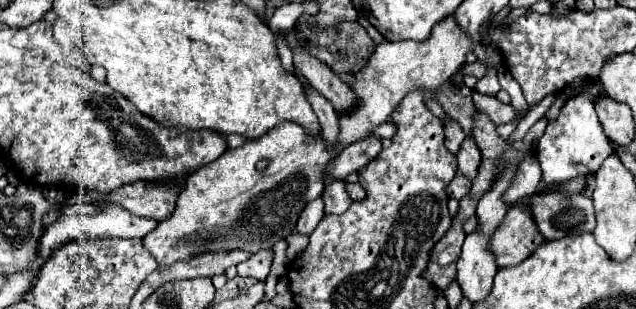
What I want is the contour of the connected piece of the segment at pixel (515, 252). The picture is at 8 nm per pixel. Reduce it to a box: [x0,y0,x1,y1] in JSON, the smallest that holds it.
[490,205,544,267]

